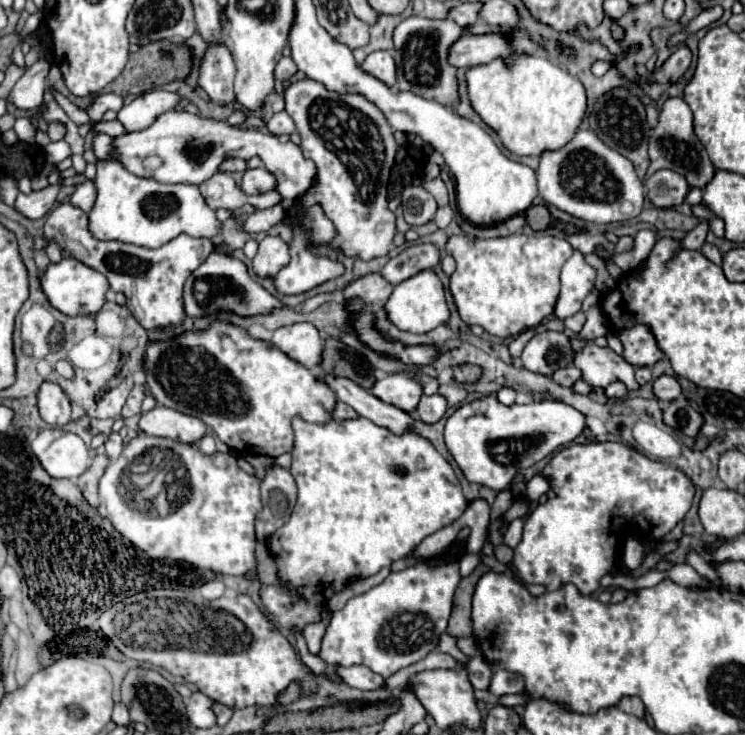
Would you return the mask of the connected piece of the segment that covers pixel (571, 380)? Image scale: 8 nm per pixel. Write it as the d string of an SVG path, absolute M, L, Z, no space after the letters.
M565 367L565 369L559 369L557 373L553 373L553 379L563 387L573 387L581 379L581 373L577 373L577 369L573 369L573 367Z

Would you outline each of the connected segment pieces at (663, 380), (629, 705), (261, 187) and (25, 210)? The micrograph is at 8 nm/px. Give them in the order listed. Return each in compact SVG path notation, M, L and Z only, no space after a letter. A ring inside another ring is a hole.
M661 375L653 381L653 395L663 401L663 403L669 403L673 399L677 399L681 395L681 387L677 383L675 377L669 377L669 375Z
M623 697L617 705L621 711L625 713L631 713L631 715L637 715L637 717L645 717L645 705L639 697Z
M247 169L243 175L243 183L241 183L241 191L247 195L259 195L265 191L271 191L275 187L275 177L265 169Z
M55 183L55 185L49 185L45 189L33 191L29 195L19 193L17 201L15 201L15 209L29 219L41 219L51 211L53 203L57 201L59 189L61 189L61 183Z

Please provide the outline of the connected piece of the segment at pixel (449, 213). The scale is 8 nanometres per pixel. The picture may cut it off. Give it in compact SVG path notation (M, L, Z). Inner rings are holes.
M449 205L437 209L437 213L435 213L435 223L439 225L439 229L445 229L445 227L451 223L451 219L453 219L453 209L451 209Z

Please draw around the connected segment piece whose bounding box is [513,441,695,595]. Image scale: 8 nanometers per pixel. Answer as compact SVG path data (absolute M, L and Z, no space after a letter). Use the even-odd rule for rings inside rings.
M617 441L565 447L547 463L541 475L549 479L555 497L539 503L525 521L523 539L513 549L513 565L525 583L543 585L547 591L573 583L581 595L593 595L601 587L601 577L609 565L605 553L609 551L607 541L611 541L611 537L619 535L621 529L631 523L637 525L639 531L647 531L647 539L663 541L663 537L671 533L679 521L683 521L695 497L695 485L683 469L649 459L637 449Z

